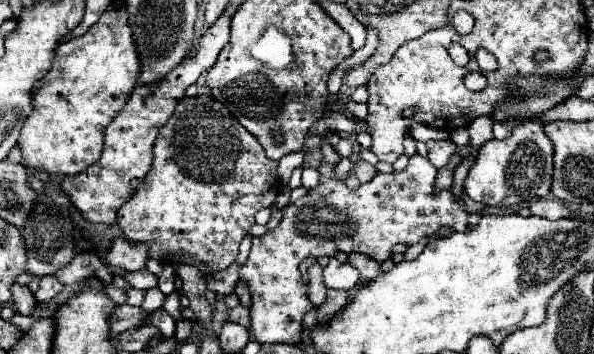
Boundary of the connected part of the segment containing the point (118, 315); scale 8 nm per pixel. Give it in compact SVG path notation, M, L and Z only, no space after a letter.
M120 305L120 307L116 307L116 311L110 317L110 333L112 333L112 337L116 337L128 329L144 325L146 319L148 319L148 313L142 311L142 307Z

